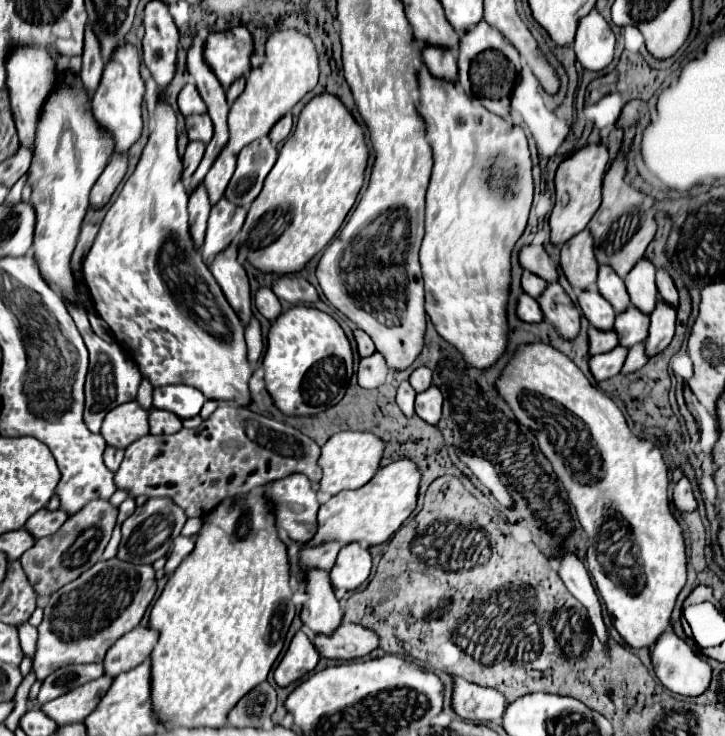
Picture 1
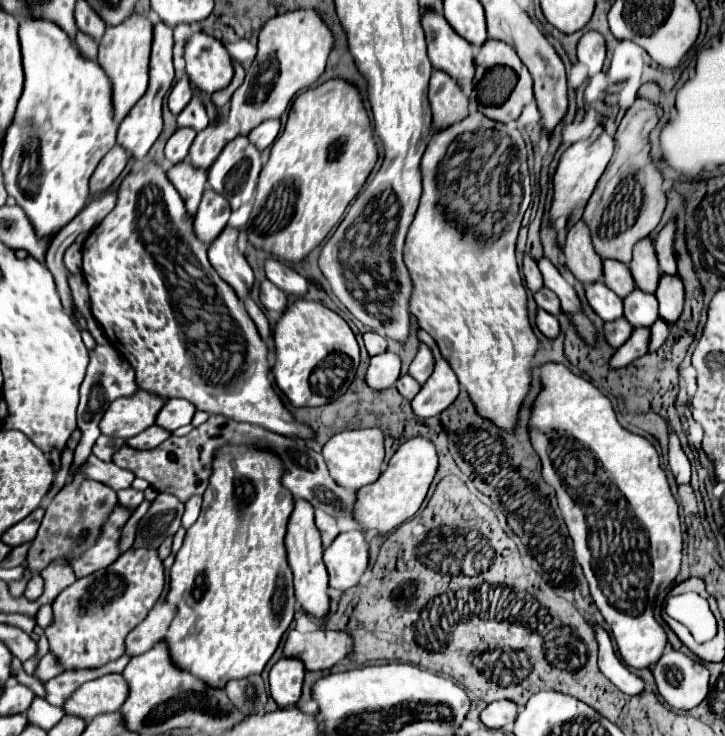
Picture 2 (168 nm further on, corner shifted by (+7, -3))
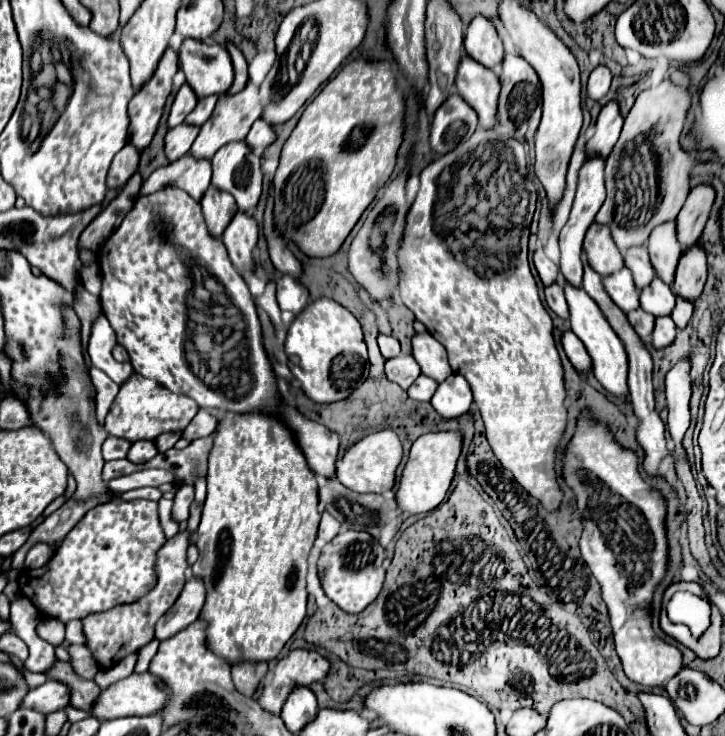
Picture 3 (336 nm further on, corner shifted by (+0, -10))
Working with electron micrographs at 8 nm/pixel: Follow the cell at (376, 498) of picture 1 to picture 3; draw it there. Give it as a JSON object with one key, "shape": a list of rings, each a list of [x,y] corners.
{"shape":[[[431,432],[419,436],[409,452],[409,460],[401,472],[399,488],[395,492],[397,508],[405,516],[417,516],[417,514],[427,514],[435,510],[441,500],[445,498],[453,474],[455,474],[455,464],[461,452],[461,434],[459,432]]]}

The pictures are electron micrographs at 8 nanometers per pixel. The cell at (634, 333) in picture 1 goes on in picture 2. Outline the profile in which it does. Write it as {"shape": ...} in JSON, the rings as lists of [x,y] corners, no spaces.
{"shape":[[[634,289],[624,299],[624,315],[636,329],[638,327],[650,327],[658,319],[656,295],[654,293],[644,293],[640,289]]]}

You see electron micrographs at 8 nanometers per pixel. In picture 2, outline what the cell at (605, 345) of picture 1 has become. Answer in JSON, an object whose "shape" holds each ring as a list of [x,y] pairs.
{"shape":[[[618,317],[616,321],[610,321],[604,325],[604,337],[612,347],[624,345],[624,341],[628,341],[632,331],[634,331],[632,325],[628,325],[628,321],[624,321],[624,317]]]}

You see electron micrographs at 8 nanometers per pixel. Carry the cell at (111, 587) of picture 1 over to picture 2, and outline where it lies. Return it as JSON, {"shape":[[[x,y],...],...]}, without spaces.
{"shape":[[[130,549],[122,553],[122,557],[112,563],[108,569],[100,569],[90,577],[82,577],[66,587],[54,601],[54,623],[46,629],[46,637],[50,641],[50,651],[60,659],[66,669],[94,669],[116,661],[124,655],[126,635],[148,615],[164,589],[164,565],[158,557],[158,549]]]}

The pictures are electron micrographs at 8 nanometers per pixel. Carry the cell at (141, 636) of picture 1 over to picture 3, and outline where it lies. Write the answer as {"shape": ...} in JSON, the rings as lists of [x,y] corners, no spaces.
{"shape":[[[189,578],[183,586],[183,592],[179,594],[177,602],[161,616],[161,620],[155,624],[155,638],[167,640],[169,636],[175,636],[189,624],[193,624],[201,612],[205,600],[205,588],[199,578]]]}

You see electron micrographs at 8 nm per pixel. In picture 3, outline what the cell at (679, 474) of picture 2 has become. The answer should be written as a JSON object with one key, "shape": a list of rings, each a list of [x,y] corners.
{"shape":[[[689,360],[677,362],[667,372],[667,428],[671,434],[671,456],[687,458],[683,448],[683,434],[689,428],[689,398],[691,398],[691,380],[689,380]]]}

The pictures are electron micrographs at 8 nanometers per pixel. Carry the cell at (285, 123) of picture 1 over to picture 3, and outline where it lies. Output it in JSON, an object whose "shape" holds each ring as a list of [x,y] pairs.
{"shape":[[[257,120],[251,128],[251,132],[247,134],[245,142],[249,144],[249,148],[253,150],[254,154],[262,157],[267,146],[271,146],[275,142],[275,138],[277,138],[275,130],[265,120]]]}

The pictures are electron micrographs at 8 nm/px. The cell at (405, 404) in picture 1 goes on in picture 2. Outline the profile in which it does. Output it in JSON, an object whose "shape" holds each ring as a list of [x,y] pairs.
{"shape":[[[402,375],[402,377],[396,381],[396,389],[400,391],[402,397],[414,399],[422,387],[418,385],[418,381],[414,381],[414,377],[410,377],[410,375]]]}

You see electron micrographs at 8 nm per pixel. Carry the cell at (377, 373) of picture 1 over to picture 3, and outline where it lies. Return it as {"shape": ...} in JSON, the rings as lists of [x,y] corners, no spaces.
{"shape":[[[397,356],[385,362],[385,374],[391,382],[407,390],[415,382],[415,378],[421,374],[421,370],[413,356]]]}

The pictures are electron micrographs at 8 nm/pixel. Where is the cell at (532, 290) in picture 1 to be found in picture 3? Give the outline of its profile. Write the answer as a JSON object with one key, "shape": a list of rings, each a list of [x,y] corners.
{"shape":[[[537,248],[535,254],[533,254],[533,264],[535,264],[535,270],[539,272],[539,278],[543,282],[543,286],[549,286],[549,284],[555,284],[555,278],[559,274],[559,268],[545,256],[543,248]]]}

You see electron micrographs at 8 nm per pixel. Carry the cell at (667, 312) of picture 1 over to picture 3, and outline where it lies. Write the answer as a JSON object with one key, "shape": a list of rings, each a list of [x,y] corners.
{"shape":[[[697,242],[695,248],[689,248],[679,258],[679,266],[673,282],[673,294],[679,300],[695,302],[701,296],[701,290],[705,284],[705,268],[707,268],[705,252],[703,252],[703,246]]]}

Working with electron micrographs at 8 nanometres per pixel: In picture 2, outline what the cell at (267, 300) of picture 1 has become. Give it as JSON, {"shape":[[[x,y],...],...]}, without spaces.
{"shape":[[[264,279],[262,289],[260,289],[260,301],[266,309],[284,311],[286,303],[288,303],[288,295],[282,289],[276,289],[276,285],[272,285],[272,281]]]}

